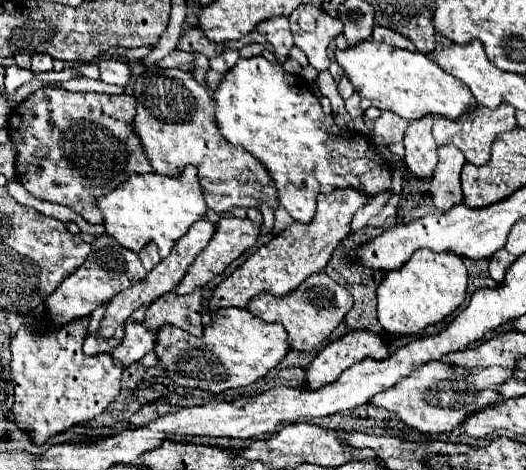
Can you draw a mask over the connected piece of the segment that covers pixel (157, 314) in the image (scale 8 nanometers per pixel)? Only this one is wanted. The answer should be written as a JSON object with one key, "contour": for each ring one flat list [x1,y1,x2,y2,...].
{"contour":[[197,287,197,291,191,291,189,295,177,295,175,291,171,291,169,295,155,299,145,313,147,327,159,329,161,325,169,323,200,337,203,332,201,295,203,295,203,287]]}

